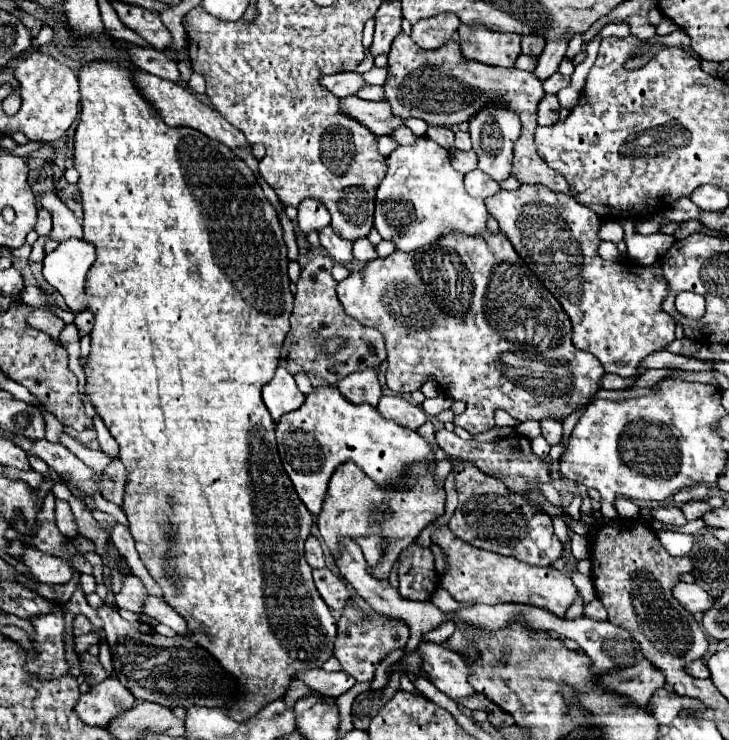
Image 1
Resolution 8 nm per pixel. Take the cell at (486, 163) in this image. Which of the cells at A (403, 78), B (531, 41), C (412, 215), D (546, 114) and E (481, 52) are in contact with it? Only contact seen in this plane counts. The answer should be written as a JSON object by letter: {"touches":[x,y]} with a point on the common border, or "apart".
{"A":{"touches":[520,124]},"B":"apart","C":"apart","D":"apart","E":"apart"}

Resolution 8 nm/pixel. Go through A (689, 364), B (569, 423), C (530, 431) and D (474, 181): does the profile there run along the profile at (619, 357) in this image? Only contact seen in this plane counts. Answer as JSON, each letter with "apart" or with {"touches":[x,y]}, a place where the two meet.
{"A":{"touches":[648,356]},"B":"apart","C":"apart","D":{"touches":[493,194]}}

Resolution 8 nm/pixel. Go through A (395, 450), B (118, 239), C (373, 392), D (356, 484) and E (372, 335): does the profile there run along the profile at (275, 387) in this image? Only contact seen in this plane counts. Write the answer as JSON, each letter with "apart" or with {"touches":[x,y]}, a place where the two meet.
{"A":{"touches":[291,410]},"B":{"touches":[262,397]},"C":"apart","D":"apart","E":{"touches":[286,369]}}

